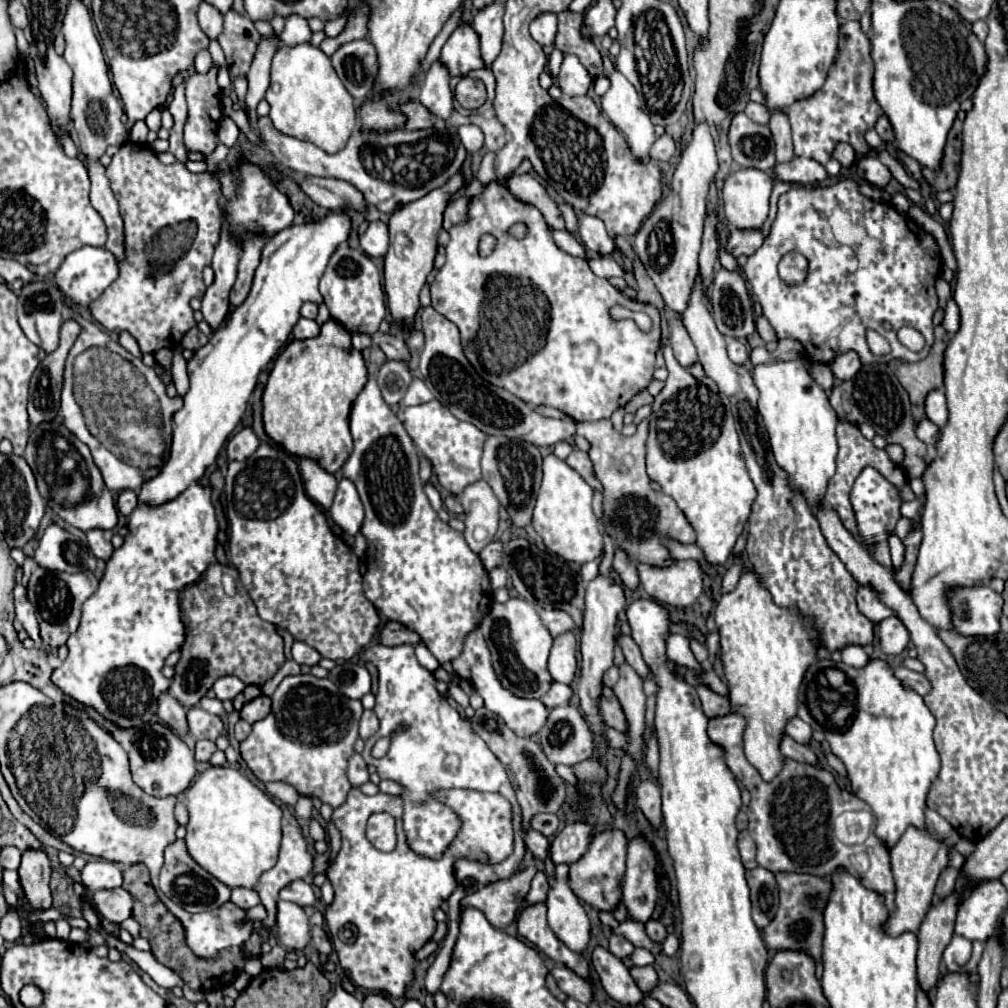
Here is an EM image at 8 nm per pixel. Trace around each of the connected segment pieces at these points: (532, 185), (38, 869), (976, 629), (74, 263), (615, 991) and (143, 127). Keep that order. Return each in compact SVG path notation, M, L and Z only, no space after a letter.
M531 175L511 177L507 187L519 201L529 199L527 203L531 203L533 207L537 207L541 211L541 215L545 217L545 223L551 229L565 229L565 221L557 209L557 203L547 195L545 187L535 177L531 177Z
M23 851L19 879L25 891L25 909L47 909L51 907L49 879L51 879L51 861L49 855L39 851Z
M987 585L979 587L965 587L965 589L955 589L951 591L951 611L953 611L953 625L955 631L961 635L995 635L999 633L999 617L1001 617L1001 607L1003 599L999 593L995 593Z
M81 247L73 253L67 255L67 259L63 261L63 265L59 267L59 271L55 273L55 283L59 285L61 293L65 297L69 297L75 305L89 309L89 305L99 299L99 295L119 277L119 263L115 259L115 255L111 255L107 249L103 247Z
M595 947L591 963L593 963L605 991L609 993L609 997L613 997L615 1001L619 1001L621 1005L627 1005L627 1007L641 1003L643 993L631 979L629 969L625 967L625 963L621 959L611 955L609 949Z
M144 120L137 121L130 133L130 140L134 143L145 143L149 129Z

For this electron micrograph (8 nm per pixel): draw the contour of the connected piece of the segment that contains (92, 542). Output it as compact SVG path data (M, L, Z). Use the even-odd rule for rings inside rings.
M95 529L95 531L89 531L87 533L87 541L89 541L89 547L93 551L93 555L97 559L111 559L113 555L113 545L111 545L111 537L113 537L113 531L101 531L101 529Z

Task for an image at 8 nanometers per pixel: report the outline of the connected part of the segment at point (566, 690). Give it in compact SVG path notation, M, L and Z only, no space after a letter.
M555 681L555 683L551 685L551 689L541 697L541 701L543 701L549 709L559 707L559 705L567 705L569 699L571 699L571 687L565 685L565 683L557 683L557 681Z

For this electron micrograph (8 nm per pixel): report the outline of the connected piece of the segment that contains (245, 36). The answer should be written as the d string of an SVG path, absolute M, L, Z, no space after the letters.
M233 9L225 13L225 29L217 41L221 49L225 51L231 75L249 71L259 37L261 35L257 33L249 17L243 17Z

